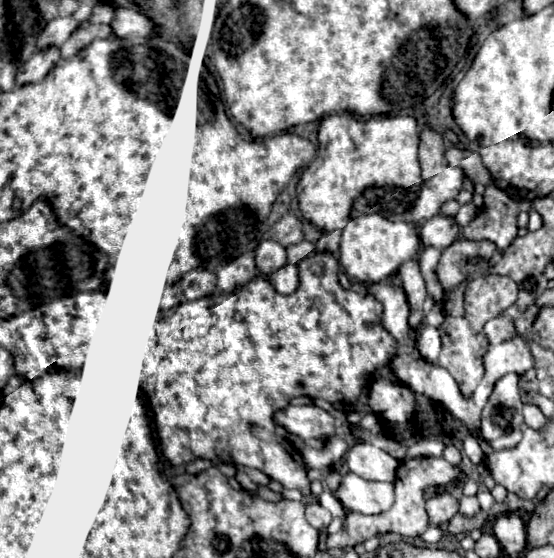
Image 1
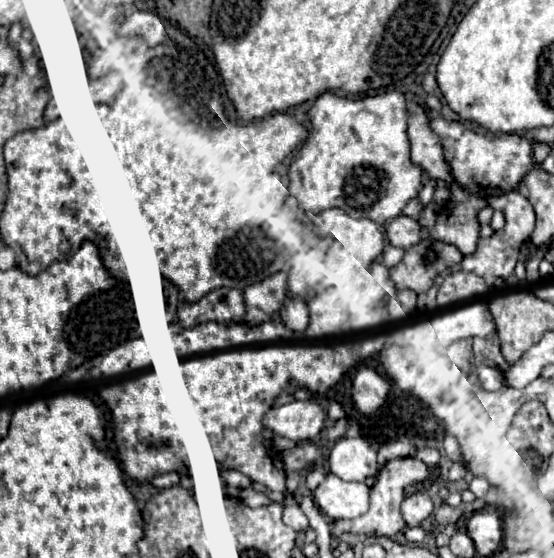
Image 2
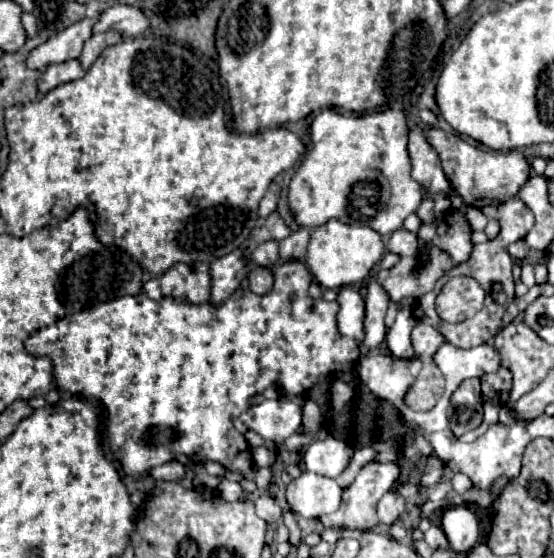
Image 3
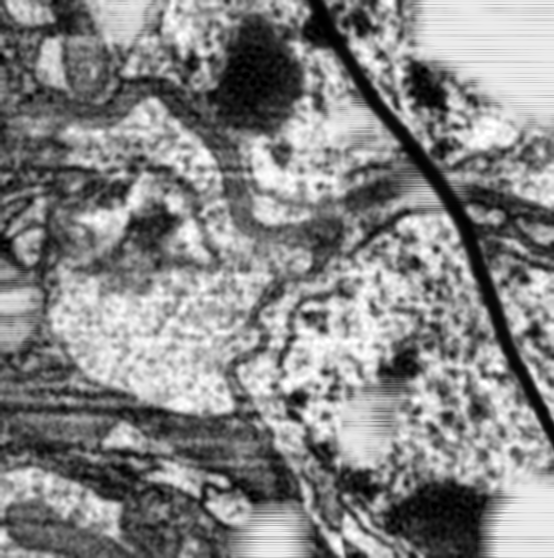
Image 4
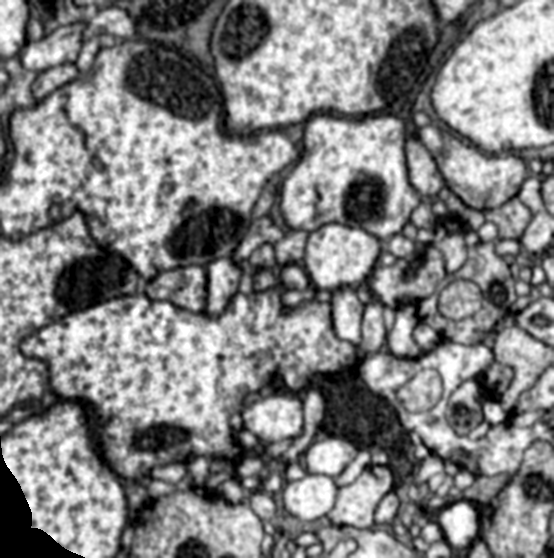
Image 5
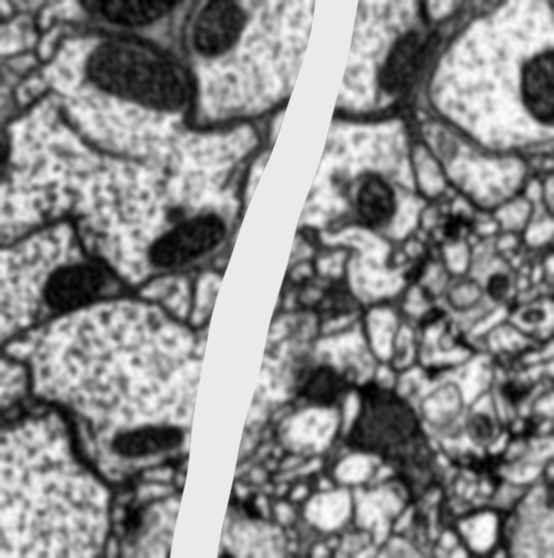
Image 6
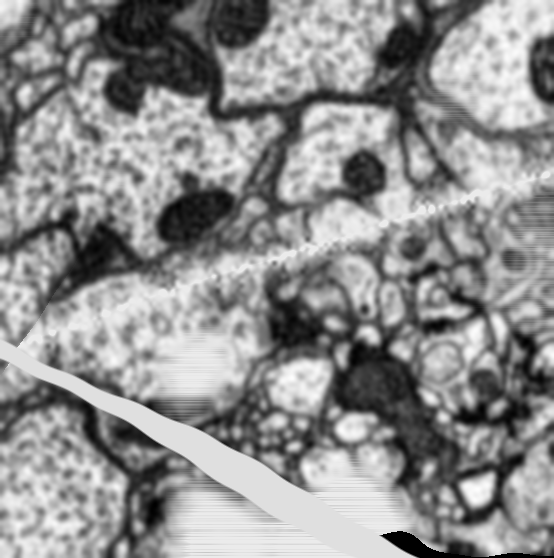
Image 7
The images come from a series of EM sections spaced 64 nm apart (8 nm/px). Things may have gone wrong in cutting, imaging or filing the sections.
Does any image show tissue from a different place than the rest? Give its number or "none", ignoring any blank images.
4

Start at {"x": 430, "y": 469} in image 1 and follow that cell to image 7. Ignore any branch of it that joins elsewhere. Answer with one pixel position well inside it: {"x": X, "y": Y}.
{"x": 385, "y": 462}

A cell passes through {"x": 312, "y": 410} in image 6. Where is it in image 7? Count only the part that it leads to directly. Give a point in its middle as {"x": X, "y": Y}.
{"x": 298, "y": 387}

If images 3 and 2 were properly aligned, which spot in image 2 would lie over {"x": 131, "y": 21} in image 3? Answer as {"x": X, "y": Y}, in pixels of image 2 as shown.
{"x": 143, "y": 30}

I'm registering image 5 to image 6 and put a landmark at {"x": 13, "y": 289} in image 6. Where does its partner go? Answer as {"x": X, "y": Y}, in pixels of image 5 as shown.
{"x": 24, "y": 287}

